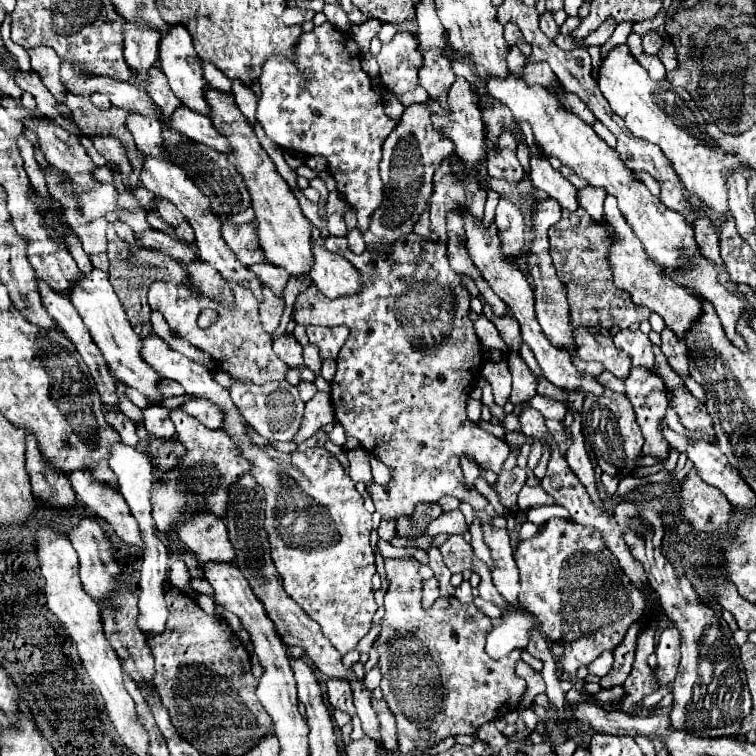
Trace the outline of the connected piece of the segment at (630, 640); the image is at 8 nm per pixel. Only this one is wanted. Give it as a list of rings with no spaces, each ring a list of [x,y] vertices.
[[[642,616],[638,622],[634,622],[634,626],[630,626],[630,630],[626,632],[626,638],[622,640],[622,646],[618,646],[618,650],[614,650],[614,668],[610,670],[610,674],[606,674],[600,680],[602,688],[612,688],[622,684],[630,670],[632,670],[632,662],[634,662],[634,646],[636,646],[636,638],[640,634],[640,630],[644,628],[646,616]]]

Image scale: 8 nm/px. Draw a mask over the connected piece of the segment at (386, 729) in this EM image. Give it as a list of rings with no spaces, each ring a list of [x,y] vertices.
[[[372,698],[372,706],[376,710],[378,722],[380,722],[380,738],[382,738],[382,746],[388,748],[390,752],[396,750],[398,746],[398,736],[396,736],[396,724],[394,724],[394,716],[388,708],[388,704],[384,700],[376,700]]]

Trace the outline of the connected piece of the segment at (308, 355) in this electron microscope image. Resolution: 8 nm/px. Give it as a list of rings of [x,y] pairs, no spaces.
[[[310,342],[304,346],[304,364],[306,364],[306,368],[314,370],[316,376],[320,374],[322,362],[320,362],[320,358],[318,358],[318,346],[310,346]]]

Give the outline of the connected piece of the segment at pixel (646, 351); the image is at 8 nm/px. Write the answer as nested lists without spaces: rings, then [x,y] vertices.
[[[624,330],[616,338],[616,348],[624,350],[632,358],[632,366],[644,366],[654,370],[654,354],[648,336],[640,330]]]

